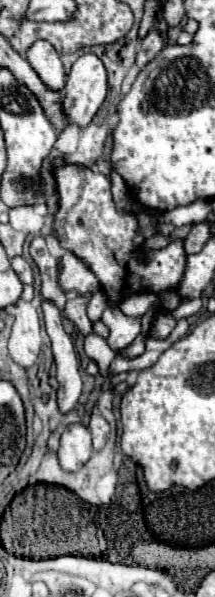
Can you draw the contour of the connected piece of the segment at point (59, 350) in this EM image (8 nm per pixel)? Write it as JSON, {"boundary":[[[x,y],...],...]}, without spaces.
{"boundary":[[[43,299],[41,307],[43,307],[45,329],[53,343],[53,357],[55,357],[55,365],[57,365],[57,373],[55,373],[55,377],[59,381],[57,405],[59,405],[59,413],[67,415],[69,411],[73,411],[73,407],[77,405],[77,399],[81,395],[81,375],[79,375],[79,367],[77,367],[77,355],[75,355],[71,337],[65,333],[63,325],[61,325],[63,317],[61,317],[57,305]]]}

